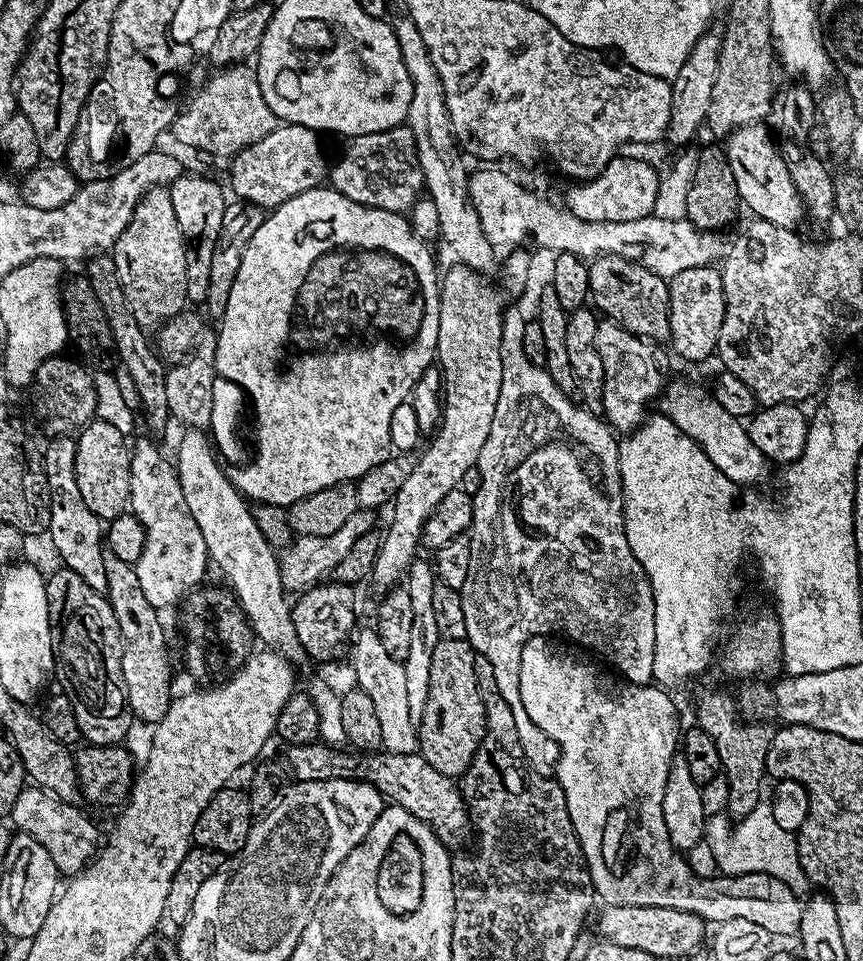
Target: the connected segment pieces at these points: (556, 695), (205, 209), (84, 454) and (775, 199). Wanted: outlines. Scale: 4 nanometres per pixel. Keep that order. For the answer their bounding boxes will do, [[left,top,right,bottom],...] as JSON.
[[520,636,804,937],[168,174,229,306],[76,419,130,522],[726,122,805,229]]

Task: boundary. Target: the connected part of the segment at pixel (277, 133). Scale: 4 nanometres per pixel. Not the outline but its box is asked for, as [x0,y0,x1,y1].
[231,123,330,210]

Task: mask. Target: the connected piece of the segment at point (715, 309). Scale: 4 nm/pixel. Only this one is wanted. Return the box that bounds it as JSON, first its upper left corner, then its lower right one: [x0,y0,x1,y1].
[668,266,726,360]

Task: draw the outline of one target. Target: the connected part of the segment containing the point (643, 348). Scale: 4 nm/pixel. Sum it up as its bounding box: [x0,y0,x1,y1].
[594,318,669,433]

